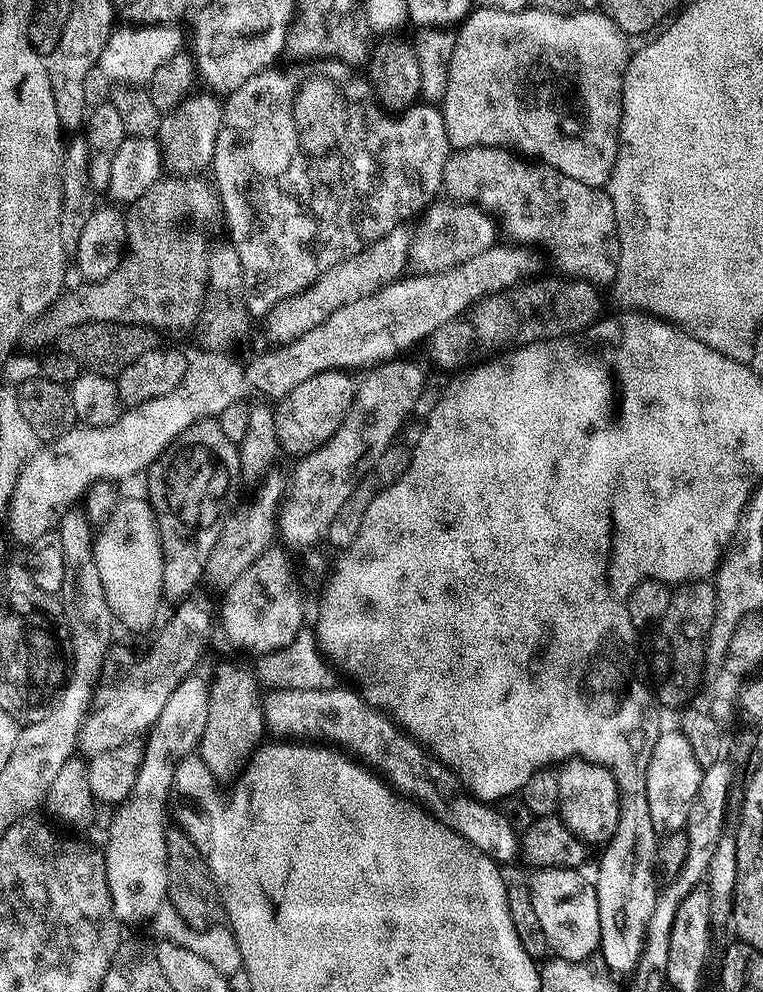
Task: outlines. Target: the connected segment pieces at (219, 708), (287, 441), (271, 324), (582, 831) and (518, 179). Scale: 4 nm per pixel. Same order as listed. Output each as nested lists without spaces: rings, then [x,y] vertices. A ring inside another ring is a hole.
[[[228,660],[213,670],[208,684],[206,730],[198,745],[198,755],[205,764],[217,766],[226,763],[231,756],[247,757],[261,743],[260,735],[266,732],[266,725],[260,686],[257,673],[252,673],[244,664]]]
[[[347,371],[314,372],[306,382],[294,386],[285,396],[279,397],[275,405],[276,440],[281,449],[293,458],[308,456],[318,450],[332,437],[334,430],[342,426],[358,391],[357,381],[352,381]]]
[[[401,226],[390,230],[390,234],[386,234],[381,240],[375,240],[359,255],[352,256],[351,259],[344,260],[338,266],[323,272],[306,290],[294,296],[287,296],[282,302],[275,304],[266,317],[268,336],[274,340],[272,342],[281,345],[290,342],[292,339],[301,338],[306,331],[314,330],[314,326],[326,322],[326,318],[330,318],[330,314],[334,314],[334,310],[346,306],[346,302],[358,302],[358,298],[376,296],[380,288],[384,288],[388,284],[393,284],[395,280],[401,279],[405,275],[404,267],[407,266],[408,260],[410,264],[410,253],[414,248],[413,233],[411,231],[407,232],[406,229],[407,227]]]
[[[569,758],[559,765],[558,778],[558,815],[568,829],[580,840],[600,842],[615,837],[620,824],[620,791],[611,768],[604,768],[593,760]]]
[[[462,148],[453,151],[444,167],[443,191],[449,192],[456,202],[471,202],[497,217],[504,216],[502,228],[516,242],[538,242],[552,247],[552,256],[561,273],[572,278],[591,280],[597,286],[611,285],[618,267],[616,219],[607,191],[586,186],[578,178],[566,178],[549,164],[533,162],[506,148]]]

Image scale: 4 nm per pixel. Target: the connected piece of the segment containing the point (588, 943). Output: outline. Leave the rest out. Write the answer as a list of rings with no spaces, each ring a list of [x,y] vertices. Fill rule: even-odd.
[[[541,867],[530,876],[530,887],[534,898],[534,911],[546,934],[549,949],[557,952],[565,962],[587,961],[591,952],[600,946],[600,915],[596,886],[575,868]]]

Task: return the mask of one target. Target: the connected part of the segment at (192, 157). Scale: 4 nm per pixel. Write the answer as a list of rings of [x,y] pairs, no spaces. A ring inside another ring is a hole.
[[[204,91],[206,92],[189,94],[174,110],[163,113],[158,143],[163,167],[169,173],[178,176],[200,174],[211,165],[214,158],[214,146],[218,142],[220,128],[224,125],[224,104],[219,100],[219,95]]]

